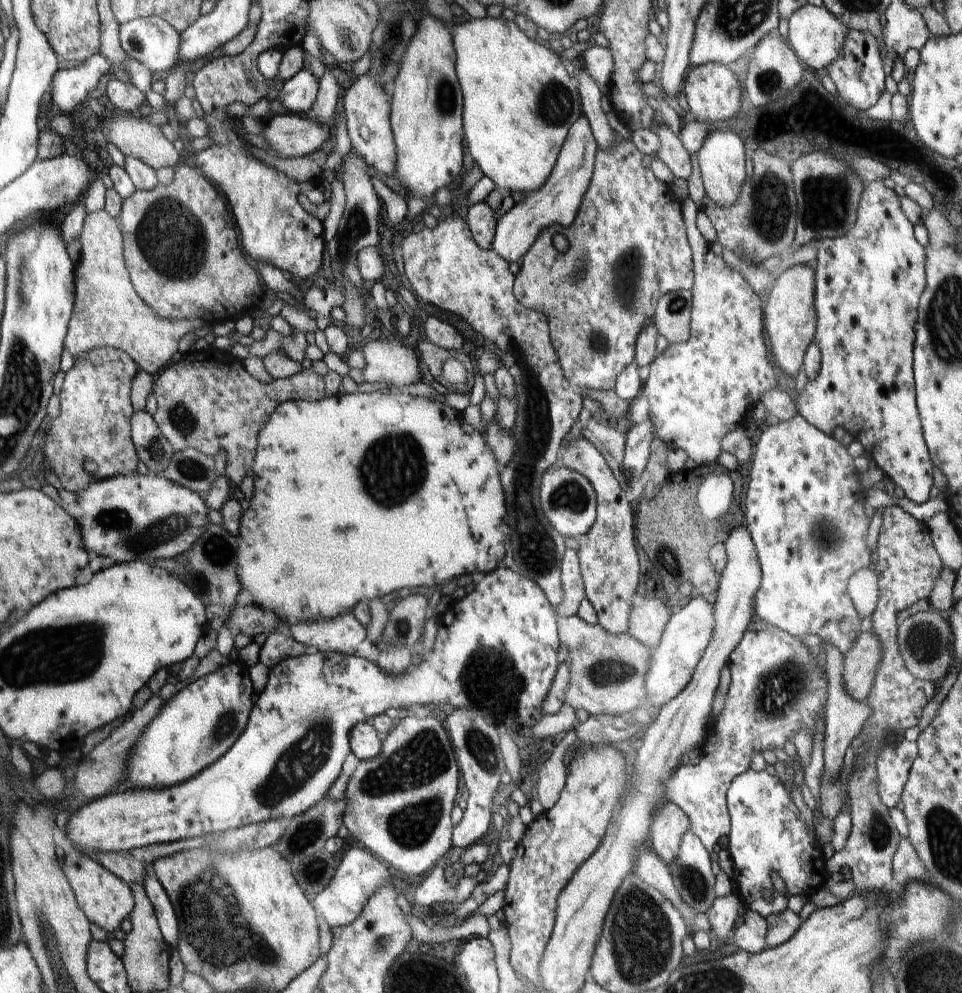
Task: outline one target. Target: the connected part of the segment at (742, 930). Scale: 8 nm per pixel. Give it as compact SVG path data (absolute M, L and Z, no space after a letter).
M746 908L743 918L739 921L729 941L735 944L740 951L759 954L766 946L767 924L758 912Z

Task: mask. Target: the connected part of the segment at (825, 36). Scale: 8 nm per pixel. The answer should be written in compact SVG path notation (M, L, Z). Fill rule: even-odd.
M809 3L804 4L802 8L798 8L788 18L788 24L789 47L801 63L817 71L826 68L830 62L836 60L836 56L844 46L846 32L848 32L848 29L840 24L840 20L836 16L832 16L825 7L816 7Z

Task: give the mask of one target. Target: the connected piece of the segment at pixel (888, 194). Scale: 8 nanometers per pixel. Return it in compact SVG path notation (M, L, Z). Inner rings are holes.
M864 181L854 227L844 236L814 241L816 327L813 341L820 350L821 368L798 396L797 415L827 436L833 436L836 426L844 428L876 461L891 487L900 486L911 502L922 505L930 499L934 466L924 441L915 398L913 345L919 299L926 288L926 250L916 240L914 225L901 210L898 197L880 181Z

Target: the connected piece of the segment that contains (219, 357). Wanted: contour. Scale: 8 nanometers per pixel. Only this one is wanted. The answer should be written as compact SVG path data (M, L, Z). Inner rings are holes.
M212 347L203 351L193 349L183 355L178 362L172 362L158 375L152 390L158 401L158 410L153 418L170 447L175 452L194 448L212 458L223 454L226 456L225 476L237 485L241 484L245 476L252 475L258 434L266 426L278 404L286 400L322 400L327 396L325 381L314 370L304 368L290 378L273 379L270 384L264 384L250 376L243 369L241 361L231 356L230 352L223 353Z

